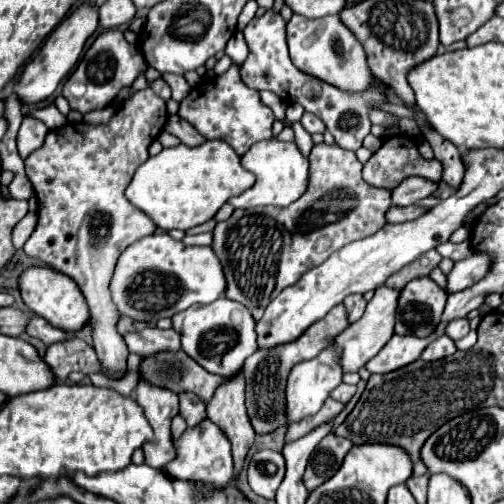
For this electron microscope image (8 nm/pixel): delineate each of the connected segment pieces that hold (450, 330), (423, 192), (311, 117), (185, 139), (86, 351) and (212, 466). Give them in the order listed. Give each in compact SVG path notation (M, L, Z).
M465 318L461 320L451 320L447 322L447 328L445 328L445 334L451 338L451 340L459 340L463 338L465 334L469 332L469 322Z
M423 178L405 180L403 184L399 184L399 188L393 190L391 206L393 208L403 208L403 206L409 206L409 204L421 202L423 198L427 198L435 190L437 190L435 182L429 182L429 180L423 180Z
M305 112L303 118L301 118L301 124L305 126L305 130L307 130L309 134L313 134L313 132L325 132L325 124L323 124L315 114Z
M177 114L175 116L169 116L167 124L165 124L165 130L173 136L177 136L185 146L199 146L205 142L205 138L183 118L179 118Z
M71 336L65 342L49 346L45 362L49 364L49 368L53 368L53 374L61 380L65 380L71 372L83 372L83 374L103 372L93 346L79 340L77 336Z
M205 420L197 428L187 428L183 436L175 442L177 458L165 466L165 474L175 480L187 482L201 482L207 490L223 490L233 478L233 458L231 458L231 444L223 436L223 432L211 422Z

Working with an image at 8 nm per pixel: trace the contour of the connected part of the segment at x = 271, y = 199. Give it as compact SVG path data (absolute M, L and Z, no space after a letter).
M275 138L263 140L251 146L251 150L241 158L241 164L245 170L253 172L257 176L257 182L245 190L243 194L229 200L235 208L249 208L249 206L289 206L295 202L309 184L309 160L299 152L295 142L279 142Z

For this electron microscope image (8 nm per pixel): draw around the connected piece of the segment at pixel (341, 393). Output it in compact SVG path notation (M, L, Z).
M339 384L339 386L331 392L331 398L335 398L335 400L339 400L339 402L347 404L347 402L353 398L353 394L355 394L355 386L349 386L349 384Z

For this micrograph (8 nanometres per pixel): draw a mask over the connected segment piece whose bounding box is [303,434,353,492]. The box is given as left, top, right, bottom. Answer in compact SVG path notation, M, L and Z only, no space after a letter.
M329 434L319 442L319 446L315 448L315 452L309 458L309 464L307 464L307 470L303 476L303 482L309 492L315 490L317 486L321 486L323 482L327 482L337 472L337 468L341 466L343 458L351 446L353 446L351 440L339 438L335 434Z

